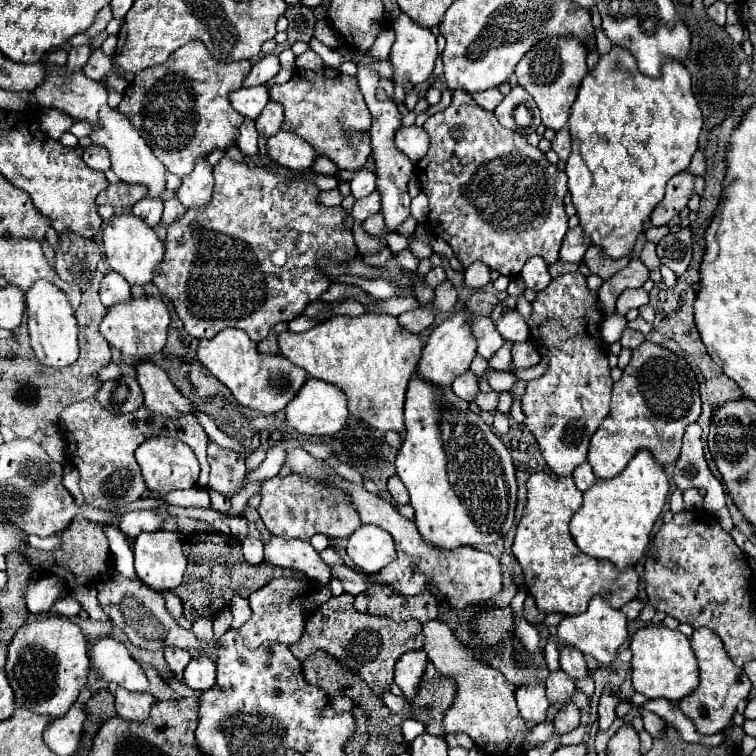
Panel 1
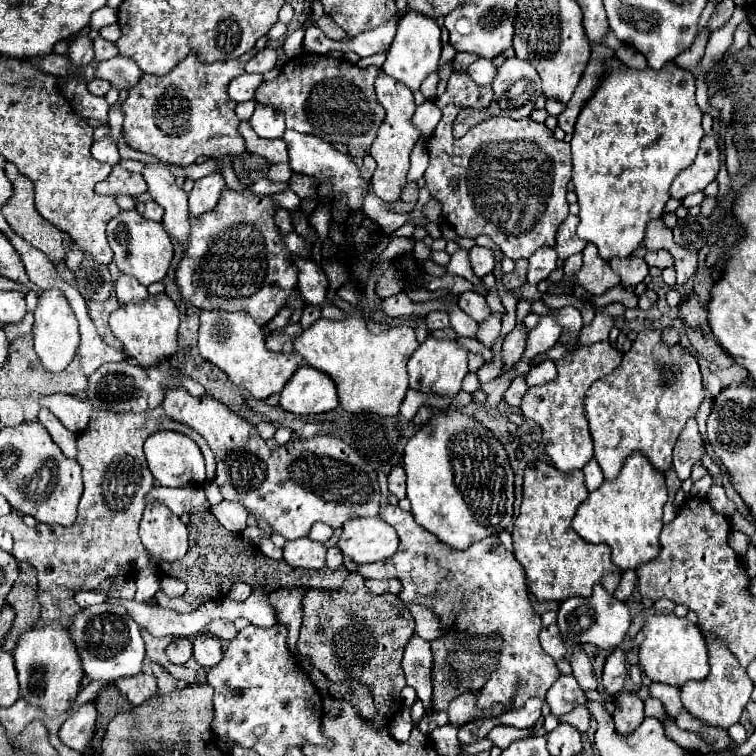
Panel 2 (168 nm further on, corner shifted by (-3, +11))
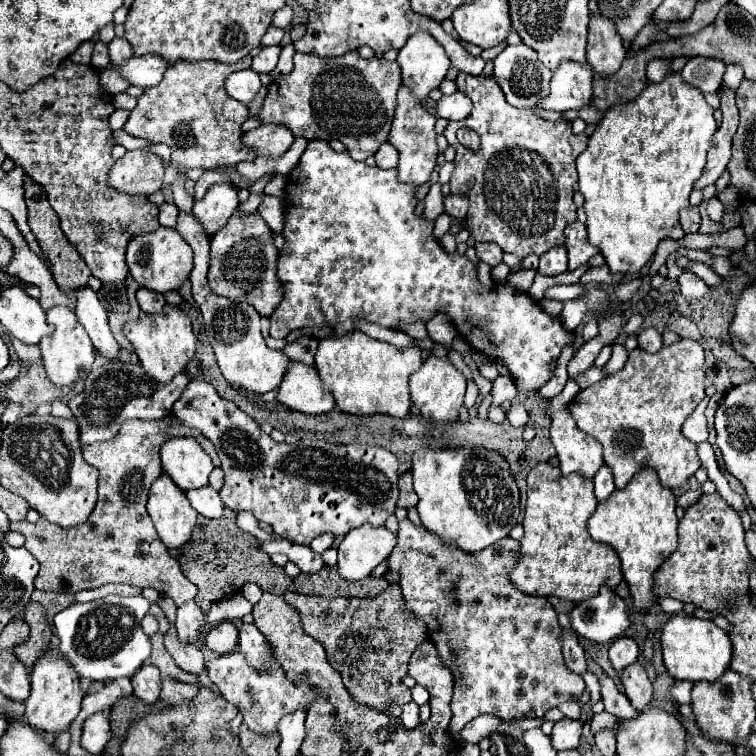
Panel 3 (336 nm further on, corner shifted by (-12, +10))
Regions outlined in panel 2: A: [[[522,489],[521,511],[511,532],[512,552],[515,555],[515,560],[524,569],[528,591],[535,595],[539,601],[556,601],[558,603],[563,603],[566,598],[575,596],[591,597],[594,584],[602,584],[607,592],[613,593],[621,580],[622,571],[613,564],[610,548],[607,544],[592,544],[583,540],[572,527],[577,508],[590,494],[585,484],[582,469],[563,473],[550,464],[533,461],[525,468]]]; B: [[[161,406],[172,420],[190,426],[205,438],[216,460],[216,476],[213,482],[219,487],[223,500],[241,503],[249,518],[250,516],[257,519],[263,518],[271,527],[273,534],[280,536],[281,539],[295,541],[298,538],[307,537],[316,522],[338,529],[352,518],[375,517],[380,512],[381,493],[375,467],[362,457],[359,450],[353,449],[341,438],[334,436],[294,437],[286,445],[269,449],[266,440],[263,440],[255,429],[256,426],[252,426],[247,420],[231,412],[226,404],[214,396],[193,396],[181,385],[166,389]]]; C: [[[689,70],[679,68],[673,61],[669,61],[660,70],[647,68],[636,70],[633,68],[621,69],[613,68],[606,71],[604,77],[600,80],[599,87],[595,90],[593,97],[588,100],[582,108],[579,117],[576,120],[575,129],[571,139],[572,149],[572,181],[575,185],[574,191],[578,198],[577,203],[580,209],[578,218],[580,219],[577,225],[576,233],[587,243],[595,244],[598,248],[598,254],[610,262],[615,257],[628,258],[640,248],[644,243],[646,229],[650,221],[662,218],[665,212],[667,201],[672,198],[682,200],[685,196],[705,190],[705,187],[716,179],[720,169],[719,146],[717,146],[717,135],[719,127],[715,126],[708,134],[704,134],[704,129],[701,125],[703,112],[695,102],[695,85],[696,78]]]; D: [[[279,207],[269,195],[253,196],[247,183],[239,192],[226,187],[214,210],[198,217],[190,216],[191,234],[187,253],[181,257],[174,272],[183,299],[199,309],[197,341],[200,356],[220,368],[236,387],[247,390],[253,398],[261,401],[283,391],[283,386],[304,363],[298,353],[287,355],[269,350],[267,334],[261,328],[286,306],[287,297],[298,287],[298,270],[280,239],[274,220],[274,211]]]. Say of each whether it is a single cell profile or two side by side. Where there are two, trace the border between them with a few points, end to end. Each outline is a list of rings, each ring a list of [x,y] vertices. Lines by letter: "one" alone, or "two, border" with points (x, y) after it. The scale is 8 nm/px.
A: one
B: one
C: two, border (704, 134), (699, 140), (694, 160), (671, 182), (670, 196)
D: two, border (199, 309), (244, 310), (260, 327)

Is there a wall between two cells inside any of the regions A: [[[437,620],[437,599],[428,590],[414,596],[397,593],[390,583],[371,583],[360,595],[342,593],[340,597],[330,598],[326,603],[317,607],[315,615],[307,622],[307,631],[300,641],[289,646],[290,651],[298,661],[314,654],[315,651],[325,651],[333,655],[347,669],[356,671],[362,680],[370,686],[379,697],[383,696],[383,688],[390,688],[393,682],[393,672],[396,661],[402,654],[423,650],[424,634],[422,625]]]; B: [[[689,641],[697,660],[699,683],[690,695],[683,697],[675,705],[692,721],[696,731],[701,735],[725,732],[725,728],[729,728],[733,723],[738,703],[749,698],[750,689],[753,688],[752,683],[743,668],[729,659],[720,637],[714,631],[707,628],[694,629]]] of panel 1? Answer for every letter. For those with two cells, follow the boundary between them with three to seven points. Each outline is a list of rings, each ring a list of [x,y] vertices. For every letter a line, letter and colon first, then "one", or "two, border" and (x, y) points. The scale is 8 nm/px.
A: two, border (355, 596), (353, 606), (360, 612), (397, 621), (414, 618), (422, 624)
B: one

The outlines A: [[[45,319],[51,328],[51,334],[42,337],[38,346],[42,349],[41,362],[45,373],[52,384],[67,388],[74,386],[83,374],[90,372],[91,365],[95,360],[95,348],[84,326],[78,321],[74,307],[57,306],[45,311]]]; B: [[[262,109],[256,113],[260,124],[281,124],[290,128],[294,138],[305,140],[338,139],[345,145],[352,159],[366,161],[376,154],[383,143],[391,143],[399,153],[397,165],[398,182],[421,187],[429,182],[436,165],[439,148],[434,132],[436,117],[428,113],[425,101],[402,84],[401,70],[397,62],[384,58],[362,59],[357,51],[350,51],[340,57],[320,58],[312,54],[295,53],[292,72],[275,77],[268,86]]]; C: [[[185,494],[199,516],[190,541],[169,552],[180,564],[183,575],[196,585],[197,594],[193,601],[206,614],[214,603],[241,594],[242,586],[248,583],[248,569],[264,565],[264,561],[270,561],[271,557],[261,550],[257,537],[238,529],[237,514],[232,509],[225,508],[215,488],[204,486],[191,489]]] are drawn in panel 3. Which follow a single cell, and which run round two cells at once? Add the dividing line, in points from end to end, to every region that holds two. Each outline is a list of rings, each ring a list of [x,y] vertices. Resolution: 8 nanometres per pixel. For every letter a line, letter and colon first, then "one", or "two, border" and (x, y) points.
A: one
B: two, border (401, 83), (396, 91), (396, 104), (390, 123), (388, 141)
C: two, border (225, 508), (216, 518), (199, 516)

